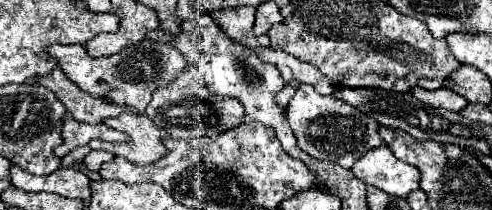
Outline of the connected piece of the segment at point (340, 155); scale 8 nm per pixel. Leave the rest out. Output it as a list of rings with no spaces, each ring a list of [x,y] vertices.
[[[300,85],[294,97],[288,101],[286,119],[298,139],[298,147],[314,159],[328,159],[344,169],[350,169],[354,161],[368,149],[380,147],[384,141],[378,135],[380,123],[364,115],[362,111],[342,103],[332,95],[320,95],[310,85]]]

